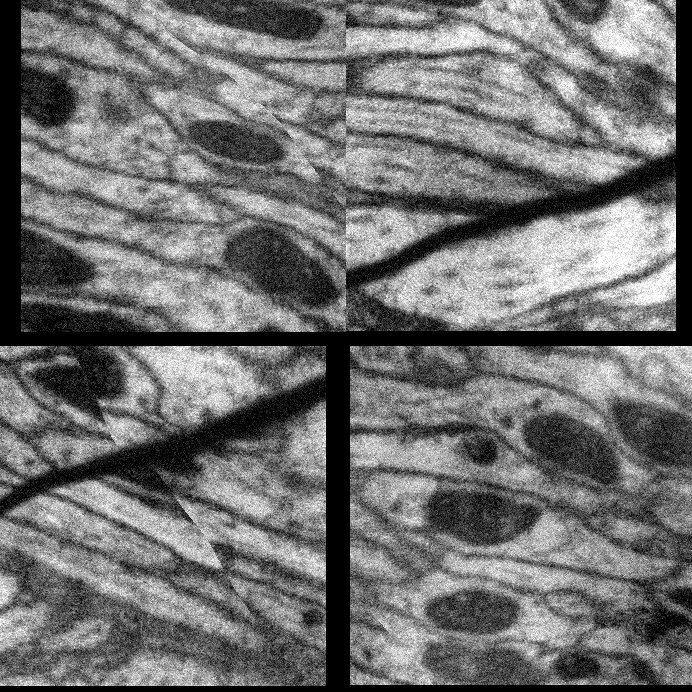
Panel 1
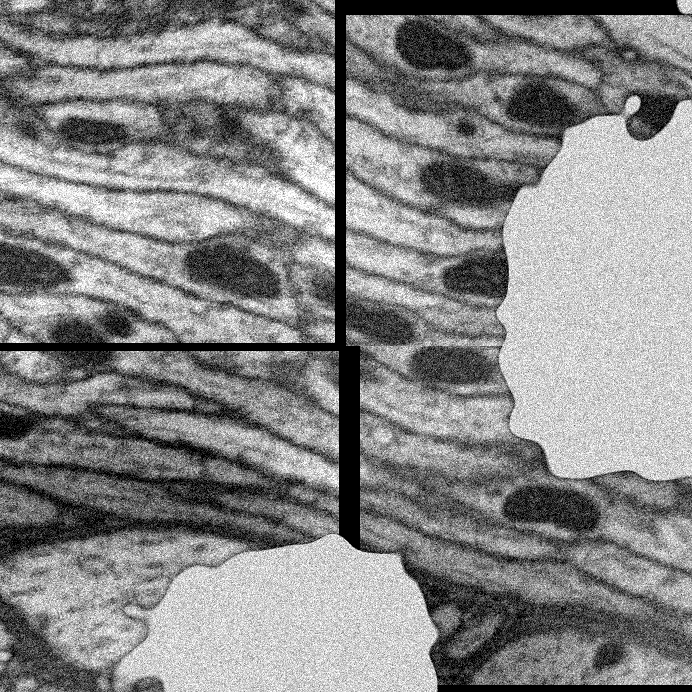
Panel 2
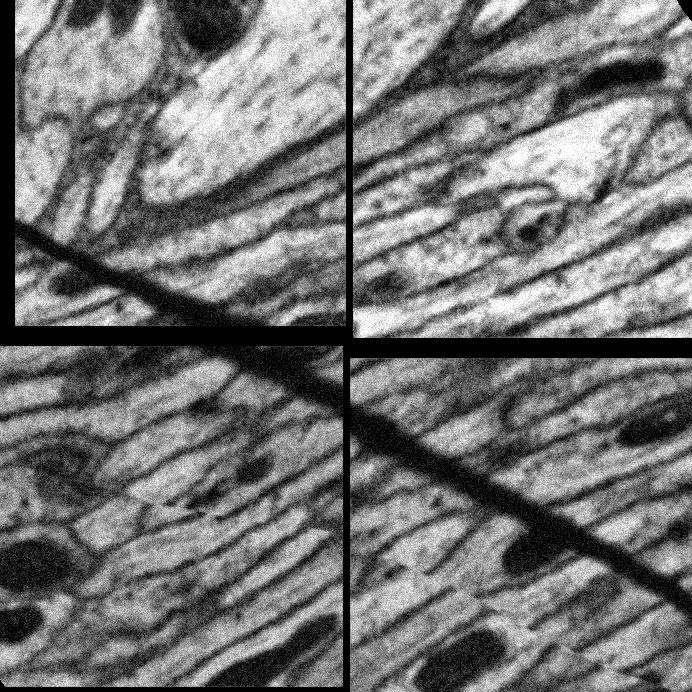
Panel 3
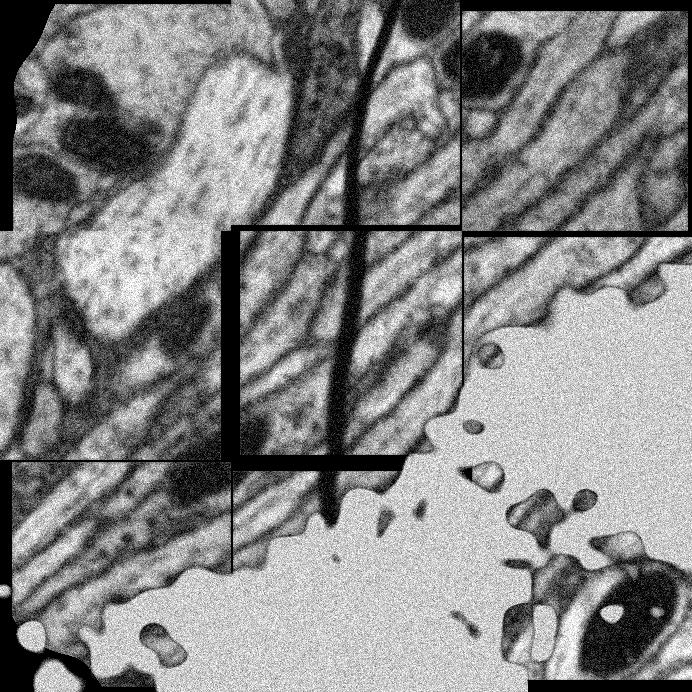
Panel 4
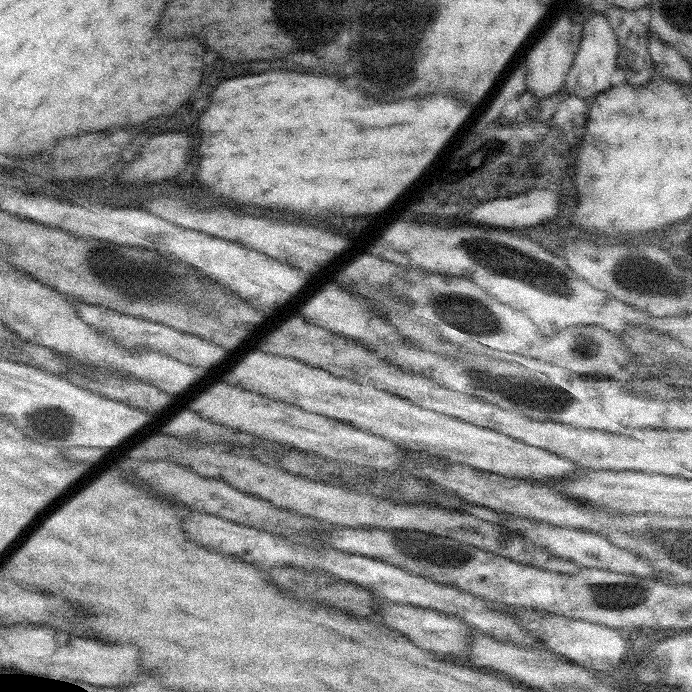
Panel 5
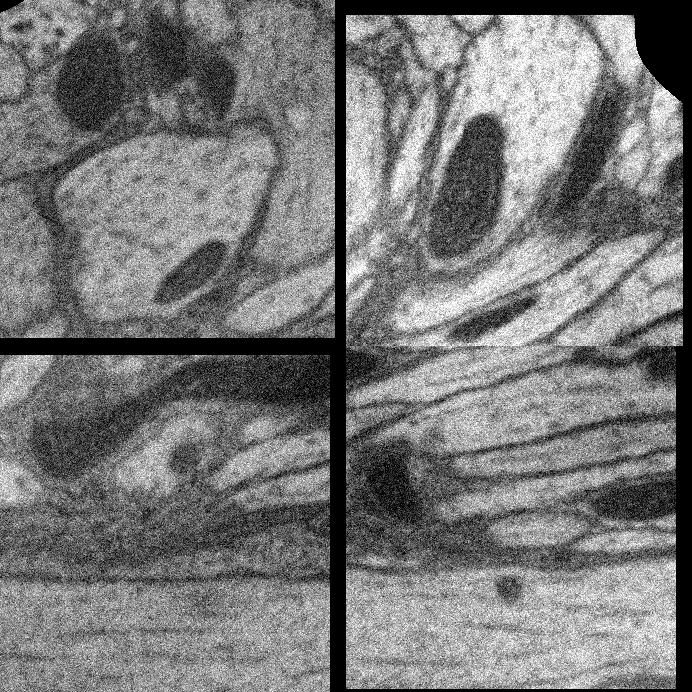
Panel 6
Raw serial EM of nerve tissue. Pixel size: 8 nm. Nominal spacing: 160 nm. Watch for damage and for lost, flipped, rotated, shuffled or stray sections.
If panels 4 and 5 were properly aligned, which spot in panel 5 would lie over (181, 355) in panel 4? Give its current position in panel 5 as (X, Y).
(255, 214)

